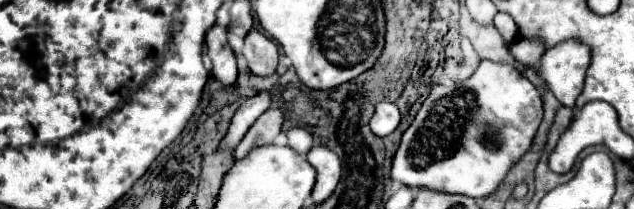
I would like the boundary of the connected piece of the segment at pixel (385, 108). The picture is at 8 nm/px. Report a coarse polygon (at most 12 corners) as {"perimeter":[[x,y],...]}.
{"perimeter":[[382,101],[370,119],[376,137],[390,135],[400,123],[394,103]]}

